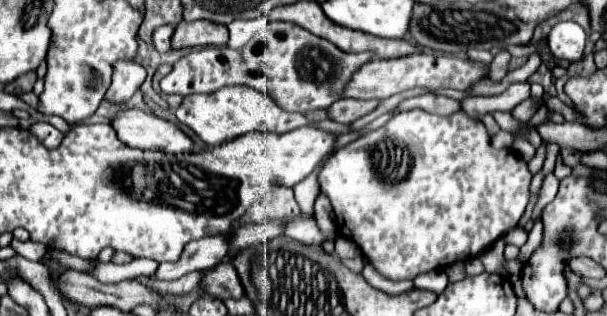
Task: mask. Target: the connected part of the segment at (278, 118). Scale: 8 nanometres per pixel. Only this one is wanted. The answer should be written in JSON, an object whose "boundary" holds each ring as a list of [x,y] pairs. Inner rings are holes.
{"boundary":[[[223,87],[213,93],[197,93],[183,97],[181,105],[175,111],[175,117],[191,127],[201,141],[205,141],[209,147],[221,145],[225,141],[233,141],[233,137],[241,137],[245,133],[253,131],[271,131],[271,133],[287,133],[303,125],[317,125],[323,129],[331,129],[337,134],[351,133],[349,125],[335,123],[335,121],[321,121],[321,123],[309,123],[301,113],[289,113],[283,111],[267,93],[255,91],[251,87]]]}

